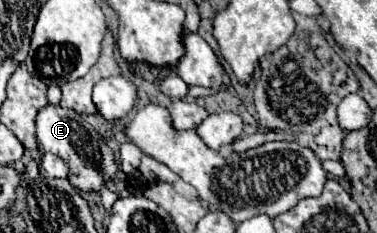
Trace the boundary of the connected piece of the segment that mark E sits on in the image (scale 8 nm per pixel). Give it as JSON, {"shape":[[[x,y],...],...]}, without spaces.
{"shape":[[[47,105],[41,109],[37,115],[37,139],[43,151],[59,155],[69,165],[69,183],[81,193],[95,193],[117,175],[119,165],[115,163],[111,147],[87,123],[87,119],[73,109],[63,109],[59,105]]]}

